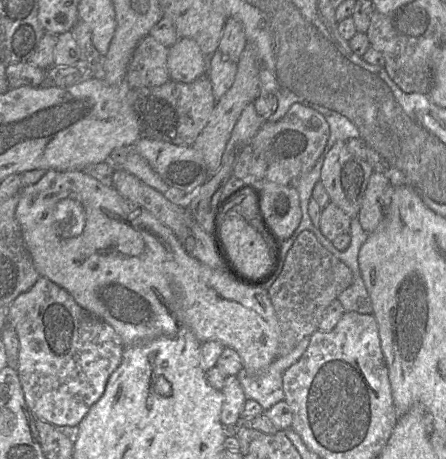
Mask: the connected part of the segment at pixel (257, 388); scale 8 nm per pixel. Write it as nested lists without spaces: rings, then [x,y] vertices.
[[[311,336],[303,338],[288,355],[276,358],[267,368],[251,374],[244,368],[236,374],[246,399],[257,401],[264,411],[285,400],[282,377],[285,371],[298,362],[310,344]]]

